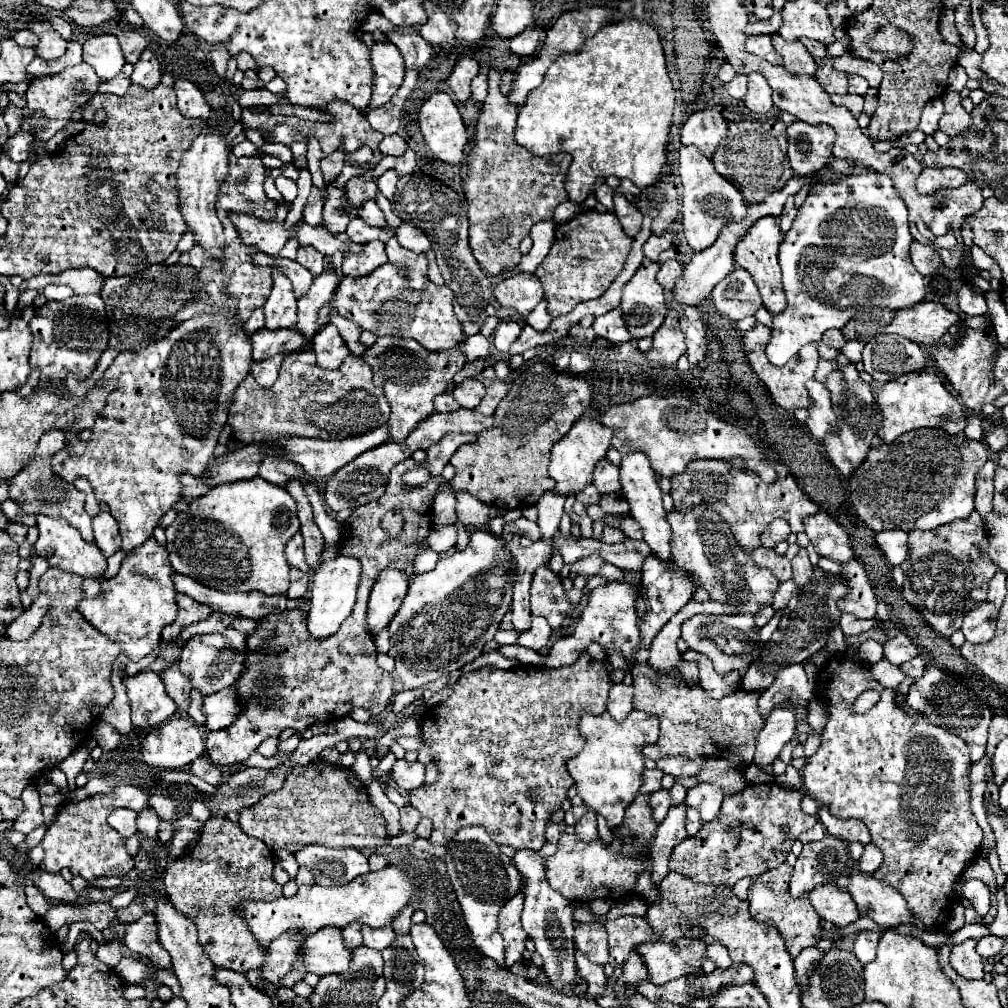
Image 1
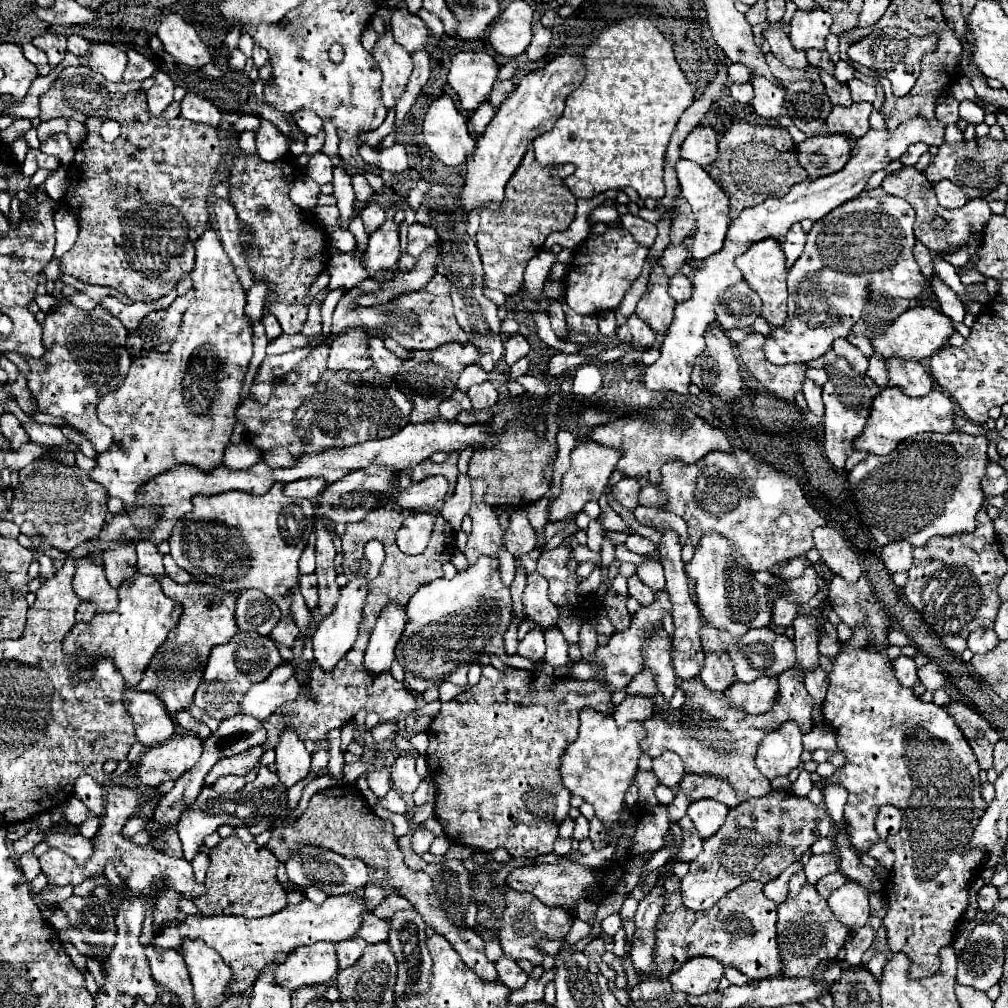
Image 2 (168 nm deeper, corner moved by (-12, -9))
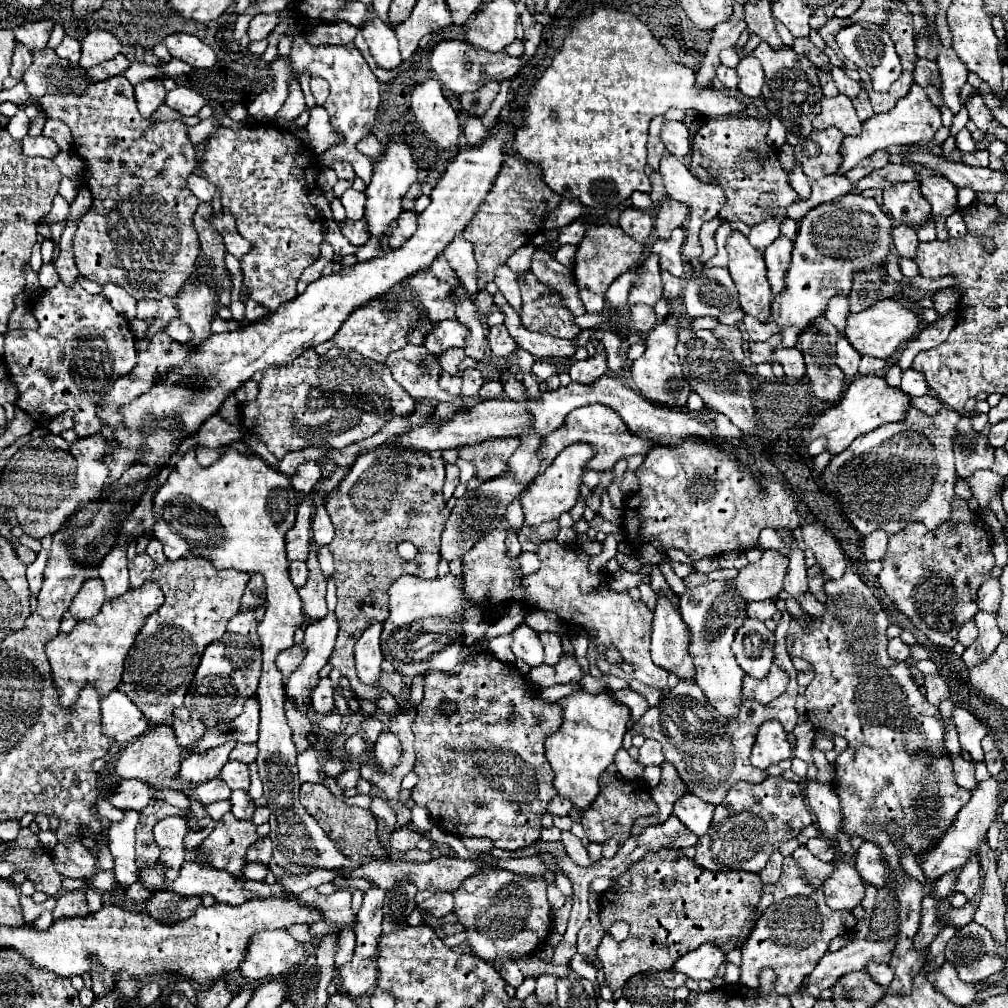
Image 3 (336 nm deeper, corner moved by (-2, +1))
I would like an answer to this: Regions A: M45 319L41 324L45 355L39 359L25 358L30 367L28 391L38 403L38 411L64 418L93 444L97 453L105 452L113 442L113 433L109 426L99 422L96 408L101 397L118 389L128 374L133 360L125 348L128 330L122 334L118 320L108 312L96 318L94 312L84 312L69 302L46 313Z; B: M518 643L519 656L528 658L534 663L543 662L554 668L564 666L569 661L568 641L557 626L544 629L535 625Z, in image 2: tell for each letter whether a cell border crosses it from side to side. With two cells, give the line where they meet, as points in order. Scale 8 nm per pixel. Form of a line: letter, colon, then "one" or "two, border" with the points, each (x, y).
A: one
B: two, border (545, 631), (543, 633), (545, 650), (542, 661)

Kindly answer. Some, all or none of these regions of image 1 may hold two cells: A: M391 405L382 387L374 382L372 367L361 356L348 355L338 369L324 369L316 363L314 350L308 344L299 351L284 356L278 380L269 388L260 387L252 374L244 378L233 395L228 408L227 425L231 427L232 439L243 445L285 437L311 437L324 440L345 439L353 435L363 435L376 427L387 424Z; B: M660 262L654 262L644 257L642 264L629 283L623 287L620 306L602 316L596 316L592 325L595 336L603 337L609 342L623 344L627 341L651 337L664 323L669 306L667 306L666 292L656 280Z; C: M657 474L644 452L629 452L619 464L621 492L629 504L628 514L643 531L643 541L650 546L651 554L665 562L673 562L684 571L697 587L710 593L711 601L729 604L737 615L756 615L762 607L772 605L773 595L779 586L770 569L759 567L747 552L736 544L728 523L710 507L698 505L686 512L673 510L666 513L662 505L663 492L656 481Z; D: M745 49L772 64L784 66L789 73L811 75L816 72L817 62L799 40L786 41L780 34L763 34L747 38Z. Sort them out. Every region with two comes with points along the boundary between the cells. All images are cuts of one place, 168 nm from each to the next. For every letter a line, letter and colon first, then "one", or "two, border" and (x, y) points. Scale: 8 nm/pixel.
A: one
B: two, border (620, 306), (624, 325), (633, 339)
C: two, border (667, 513), (667, 523), (671, 529), (670, 551), (673, 561)
D: two, border (771, 36), (771, 46), (780, 55), (782, 64)

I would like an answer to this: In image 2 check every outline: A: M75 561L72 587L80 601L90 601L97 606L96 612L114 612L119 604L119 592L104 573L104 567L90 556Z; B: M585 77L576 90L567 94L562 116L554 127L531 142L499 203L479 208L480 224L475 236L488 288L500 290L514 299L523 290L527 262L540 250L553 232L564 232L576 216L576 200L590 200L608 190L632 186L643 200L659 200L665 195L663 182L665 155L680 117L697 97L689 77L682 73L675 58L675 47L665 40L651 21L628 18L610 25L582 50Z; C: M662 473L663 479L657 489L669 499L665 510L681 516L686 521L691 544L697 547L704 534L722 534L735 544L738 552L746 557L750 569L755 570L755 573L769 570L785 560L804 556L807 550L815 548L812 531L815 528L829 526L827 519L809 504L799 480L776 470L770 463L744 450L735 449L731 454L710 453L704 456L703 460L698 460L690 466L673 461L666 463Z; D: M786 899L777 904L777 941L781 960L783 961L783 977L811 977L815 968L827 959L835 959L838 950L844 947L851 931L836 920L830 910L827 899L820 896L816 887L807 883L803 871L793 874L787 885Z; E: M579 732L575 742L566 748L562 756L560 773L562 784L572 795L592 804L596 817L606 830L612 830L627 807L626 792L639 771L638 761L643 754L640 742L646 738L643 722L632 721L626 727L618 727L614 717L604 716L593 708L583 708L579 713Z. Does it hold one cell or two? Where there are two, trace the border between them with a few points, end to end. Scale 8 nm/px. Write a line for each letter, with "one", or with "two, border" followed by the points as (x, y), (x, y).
A: one
B: two, border (530, 150), (541, 165), (566, 161), (573, 165), (574, 170), (564, 182), (576, 199)
C: one
D: one
E: one

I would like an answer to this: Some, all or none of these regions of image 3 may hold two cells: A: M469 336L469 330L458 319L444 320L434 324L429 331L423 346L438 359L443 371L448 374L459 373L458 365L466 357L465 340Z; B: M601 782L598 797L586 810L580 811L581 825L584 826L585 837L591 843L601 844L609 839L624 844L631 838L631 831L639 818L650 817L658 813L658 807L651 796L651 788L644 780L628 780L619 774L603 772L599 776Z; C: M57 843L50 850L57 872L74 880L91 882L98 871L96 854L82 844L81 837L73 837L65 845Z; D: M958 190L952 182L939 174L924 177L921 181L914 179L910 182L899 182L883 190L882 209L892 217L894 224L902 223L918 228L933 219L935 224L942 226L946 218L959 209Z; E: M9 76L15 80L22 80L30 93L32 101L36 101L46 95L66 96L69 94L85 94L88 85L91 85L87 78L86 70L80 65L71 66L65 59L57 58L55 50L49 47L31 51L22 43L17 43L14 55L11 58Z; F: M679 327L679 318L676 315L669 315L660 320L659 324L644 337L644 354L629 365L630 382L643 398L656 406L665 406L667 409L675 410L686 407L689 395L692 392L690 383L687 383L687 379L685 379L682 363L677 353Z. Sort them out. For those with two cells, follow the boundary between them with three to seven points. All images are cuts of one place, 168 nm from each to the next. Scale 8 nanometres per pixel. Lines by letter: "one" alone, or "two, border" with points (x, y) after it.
A: two, border (462, 348), (452, 346), (436, 356)
B: one
C: one
D: two, border (921, 181), (920, 192), (930, 206), (931, 218)
E: two, border (31, 51), (31, 62), (23, 73), (22, 79)
F: one

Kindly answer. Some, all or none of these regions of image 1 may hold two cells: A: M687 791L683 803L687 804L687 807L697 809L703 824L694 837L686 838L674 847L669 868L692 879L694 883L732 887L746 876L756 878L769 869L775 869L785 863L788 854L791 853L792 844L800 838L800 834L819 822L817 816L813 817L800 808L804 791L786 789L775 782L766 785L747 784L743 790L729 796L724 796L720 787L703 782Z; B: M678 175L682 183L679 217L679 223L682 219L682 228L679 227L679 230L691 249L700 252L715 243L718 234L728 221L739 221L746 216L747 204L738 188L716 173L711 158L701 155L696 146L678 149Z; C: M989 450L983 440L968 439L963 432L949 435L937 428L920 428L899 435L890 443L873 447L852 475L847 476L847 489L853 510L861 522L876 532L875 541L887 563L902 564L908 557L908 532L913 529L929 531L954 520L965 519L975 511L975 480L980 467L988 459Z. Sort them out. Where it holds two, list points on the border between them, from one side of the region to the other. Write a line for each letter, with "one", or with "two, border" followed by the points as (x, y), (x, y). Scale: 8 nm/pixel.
A: two, border (724, 796), (717, 815), (711, 820), (703, 822)
B: one
C: two, border (907, 532), (895, 527), (876, 533)

